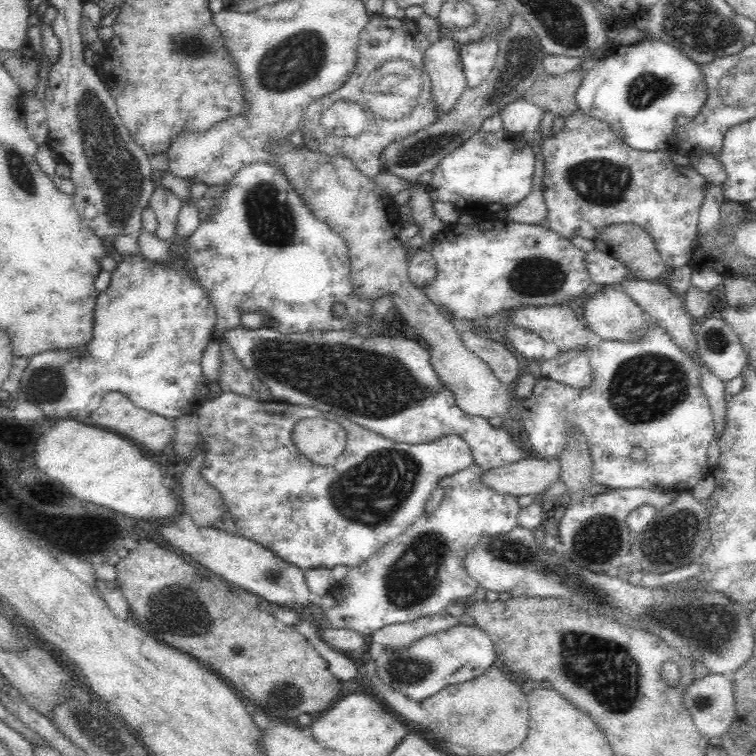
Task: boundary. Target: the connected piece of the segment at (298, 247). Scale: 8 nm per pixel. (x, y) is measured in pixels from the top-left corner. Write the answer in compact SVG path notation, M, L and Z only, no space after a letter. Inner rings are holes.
M254 162L242 166L234 178L222 186L210 186L202 200L196 202L200 212L200 226L184 240L184 270L206 290L218 318L214 338L224 338L224 332L242 326L242 312L262 314L264 328L274 328L282 334L310 334L322 330L352 330L356 334L382 334L382 324L372 320L372 306L376 300L354 298L350 280L350 246L322 220L316 220L304 206L302 196L290 184L282 168L268 162ZM344 304L346 310L336 318L332 306Z

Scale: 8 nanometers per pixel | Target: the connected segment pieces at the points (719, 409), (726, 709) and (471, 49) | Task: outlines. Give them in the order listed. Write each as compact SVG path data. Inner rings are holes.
M702 366L700 374L702 374L704 394L706 394L708 402L710 402L712 414L714 414L714 434L722 436L724 426L726 426L726 408L728 408L728 402L724 400L724 396L726 396L724 384L726 382L722 382L716 374L712 374L708 366Z
M708 674L702 680L694 680L682 692L682 702L706 738L726 734L738 714L732 676L724 674Z
M484 38L480 42L464 44L460 48L460 58L466 74L466 88L478 88L492 74L492 68L498 60L498 42L492 38Z

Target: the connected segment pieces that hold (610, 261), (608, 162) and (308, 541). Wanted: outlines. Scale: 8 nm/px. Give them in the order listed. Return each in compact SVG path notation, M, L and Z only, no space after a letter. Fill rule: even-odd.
M594 250L586 252L586 264L588 264L588 274L594 284L604 284L608 288L618 286L624 278L632 274L632 270L620 262L618 258L606 254L604 250Z
M574 112L572 116L568 116L566 126L556 136L550 134L542 140L542 156L546 162L542 190L544 190L544 204L548 210L546 220L550 230L568 240L574 236L594 240L608 226L634 224L652 236L656 250L660 252L668 268L676 270L690 262L692 246L698 236L700 210L706 200L704 186L708 184L708 180L698 170L690 166L680 168L672 162L668 154L662 152L642 152L628 148L608 124L584 116L582 112Z
M222 392L218 398L202 402L196 408L196 414L198 430L202 434L200 446L208 446L202 462L202 476L222 494L224 504L228 504L228 512L236 524L236 534L258 542L274 552L276 558L284 558L284 562L294 564L300 570L360 566L426 514L424 504L444 476L454 476L474 464L468 442L458 434L446 434L424 444L392 442L344 416L338 418L336 414L324 414L316 408L292 406L288 402L262 402L260 398L248 398L234 392ZM308 418L340 422L346 430L346 448L338 456L336 464L318 466L294 444L292 434L296 424Z

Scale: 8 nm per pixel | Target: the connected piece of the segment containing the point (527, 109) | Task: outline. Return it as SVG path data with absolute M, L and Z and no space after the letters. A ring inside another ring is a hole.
M524 98L510 102L510 106L504 106L500 110L500 118L504 124L504 130L510 134L522 136L522 140L532 146L536 132L540 128L540 122L544 118L544 110L526 102Z

